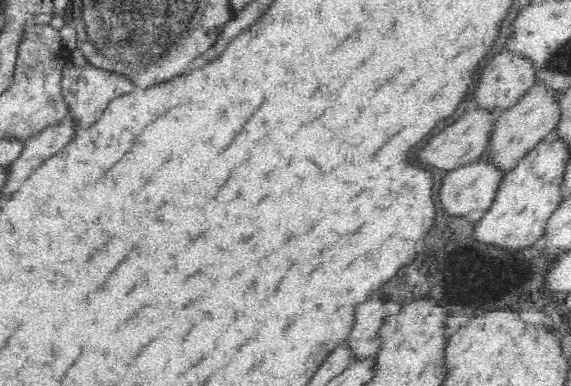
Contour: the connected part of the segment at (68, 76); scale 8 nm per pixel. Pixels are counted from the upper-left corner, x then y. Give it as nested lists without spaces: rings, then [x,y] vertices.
[[[70,62],[63,63],[59,84],[61,98],[67,107],[67,117],[73,123],[74,132],[90,127],[94,120],[99,118],[111,99],[130,94],[134,90],[134,85],[123,75],[111,74],[109,71],[99,70],[90,65],[78,67]]]

